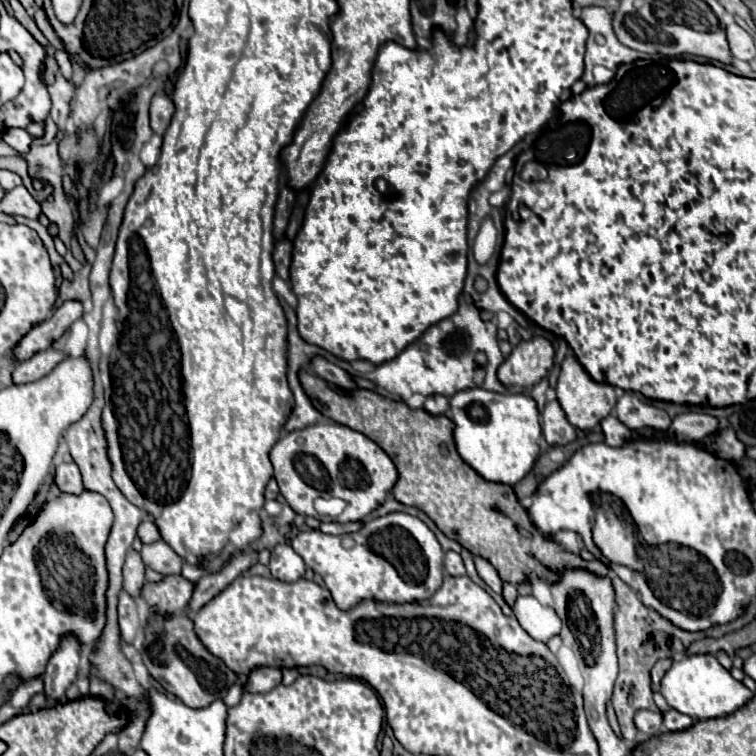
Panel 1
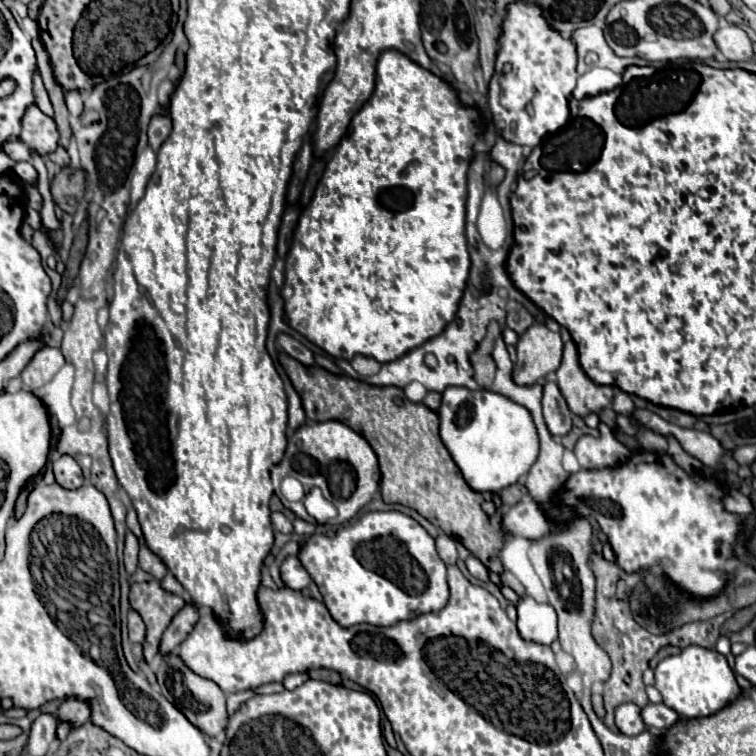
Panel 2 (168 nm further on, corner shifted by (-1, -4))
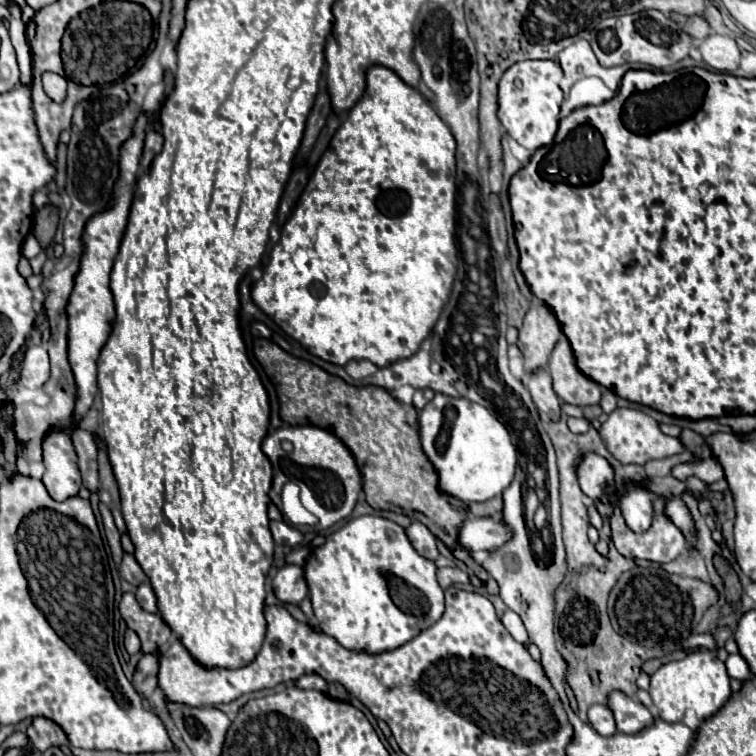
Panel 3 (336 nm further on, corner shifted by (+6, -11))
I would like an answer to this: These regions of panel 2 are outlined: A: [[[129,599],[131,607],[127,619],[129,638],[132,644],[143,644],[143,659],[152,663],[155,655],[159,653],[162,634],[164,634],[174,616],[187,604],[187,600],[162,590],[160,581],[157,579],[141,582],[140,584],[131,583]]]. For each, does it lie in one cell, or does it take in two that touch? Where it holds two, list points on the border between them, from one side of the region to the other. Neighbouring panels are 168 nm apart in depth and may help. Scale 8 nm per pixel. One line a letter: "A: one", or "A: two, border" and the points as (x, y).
A: two, border (131, 609), (141, 617), (146, 629), (143, 643)

